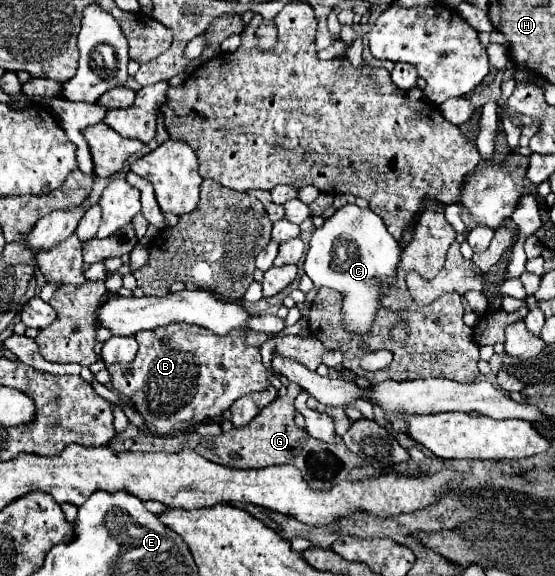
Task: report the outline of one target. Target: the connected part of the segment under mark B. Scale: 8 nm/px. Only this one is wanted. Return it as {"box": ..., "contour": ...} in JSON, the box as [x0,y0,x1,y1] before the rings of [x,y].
{"box":[106,323,274,435],"contour":[[[170,323],[164,327],[156,327],[150,331],[136,333],[138,341],[138,355],[130,363],[106,363],[106,369],[112,377],[112,387],[126,395],[136,411],[144,417],[146,427],[154,435],[170,435],[176,431],[186,431],[198,423],[206,423],[212,419],[218,419],[236,399],[254,393],[264,391],[264,387],[270,385],[268,369],[264,367],[260,359],[260,345],[274,334],[250,331],[249,333],[228,333],[226,337],[220,337],[204,327],[188,325],[188,323]]]}

